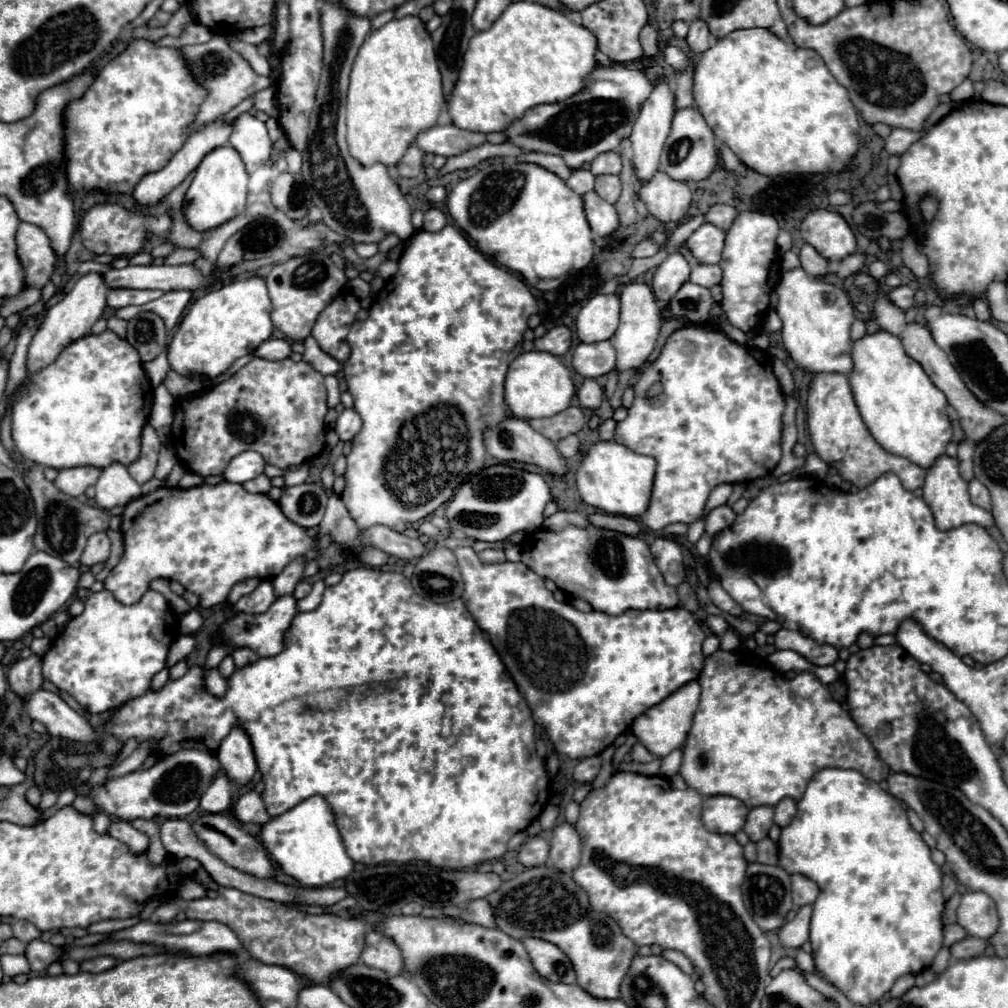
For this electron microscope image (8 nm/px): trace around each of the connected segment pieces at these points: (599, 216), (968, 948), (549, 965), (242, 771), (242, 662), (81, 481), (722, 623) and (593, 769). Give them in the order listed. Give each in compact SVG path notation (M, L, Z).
M587 192L583 196L583 202L585 202L585 212L587 212L587 220L589 220L591 230L601 238L611 236L619 226L615 206L601 200L595 192Z
M967 936L967 938L963 938L963 940L959 940L951 946L951 956L955 960L967 960L967 958L973 958L973 956L981 956L985 946L987 946L985 940Z
M523 938L521 942L539 976L553 982L575 982L575 972L569 958L555 944L541 938Z
M233 726L231 732L221 740L217 760L221 768L227 772L227 776L237 784L247 784L257 770L251 738L239 726Z
M237 648L231 656L233 656L233 660L235 660L235 666L237 666L237 668L243 668L243 666L253 664L253 662L257 662L257 660L259 660L259 656L257 656L253 650L249 650L249 648Z
M79 466L79 468L59 470L59 474L55 478L55 486L63 494L77 498L77 496L85 494L85 490L97 482L99 474L101 474L101 470L93 468L93 466Z
M707 616L705 624L707 624L709 630L711 630L713 634L717 634L717 636L723 636L723 634L729 630L729 624L727 624L727 620L725 620L723 616Z
M589 756L585 760L581 760L575 770L573 770L573 780L575 782L591 782L597 774L599 774L599 768L601 768L601 758L599 756Z

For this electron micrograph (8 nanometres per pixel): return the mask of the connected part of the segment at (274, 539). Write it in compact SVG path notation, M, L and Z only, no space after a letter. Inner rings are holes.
M221 482L217 486L195 486L189 490L163 486L125 506L121 532L125 542L123 558L109 572L103 584L123 604L137 602L143 596L143 592L149 590L149 580L165 578L165 580L177 580L179 584L185 586L185 590L195 592L201 598L203 608L213 608L227 600L233 584L245 578L273 580L297 556L305 556L307 560L317 559L320 570L331 569L349 560L345 548L334 542L317 556L315 538L307 536L305 528L297 528L297 524L289 524L289 520L281 516L281 510L277 508L275 502L271 502L265 494L251 494L241 484L231 484L231 482Z

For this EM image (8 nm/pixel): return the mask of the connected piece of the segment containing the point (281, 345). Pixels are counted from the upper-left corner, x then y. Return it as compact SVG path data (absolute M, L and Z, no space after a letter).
M265 340L255 348L253 354L265 360L283 360L291 356L291 346L287 340Z

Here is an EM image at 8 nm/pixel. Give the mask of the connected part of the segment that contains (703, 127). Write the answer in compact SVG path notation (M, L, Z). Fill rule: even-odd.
M685 108L685 110L679 110L673 118L673 124L671 124L671 132L667 136L667 142L665 142L665 150L661 154L661 170L673 178L673 180L683 180L683 182L689 182L689 180L703 180L707 178L715 166L717 166L717 138L713 134L713 130L705 124L703 116L699 112L695 112L693 108ZM679 142L689 142L689 152L683 160L675 162L675 146Z

